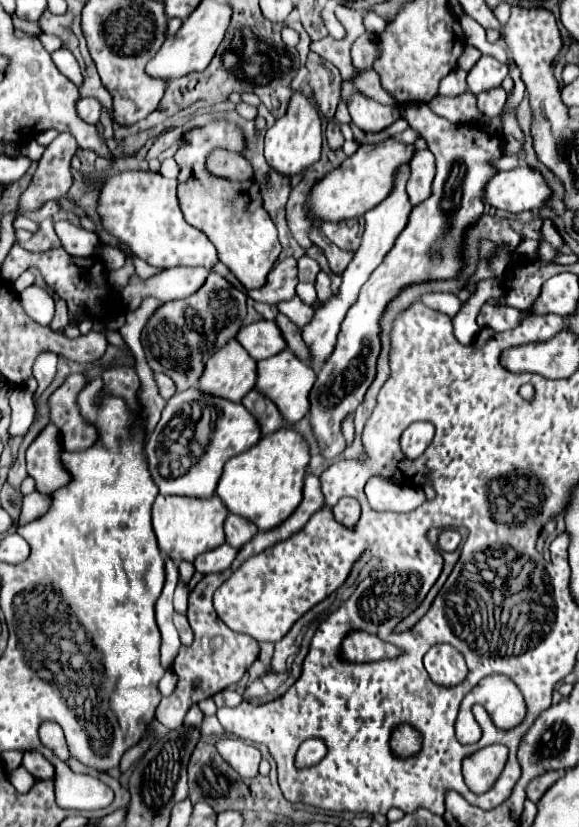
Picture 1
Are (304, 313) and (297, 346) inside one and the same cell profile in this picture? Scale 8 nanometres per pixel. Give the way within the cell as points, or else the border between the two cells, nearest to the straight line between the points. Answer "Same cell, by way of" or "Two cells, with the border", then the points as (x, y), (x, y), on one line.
Two cells, with the border (279, 312), (281, 312), (283, 315), (286, 315), (298, 328), (301, 329)

